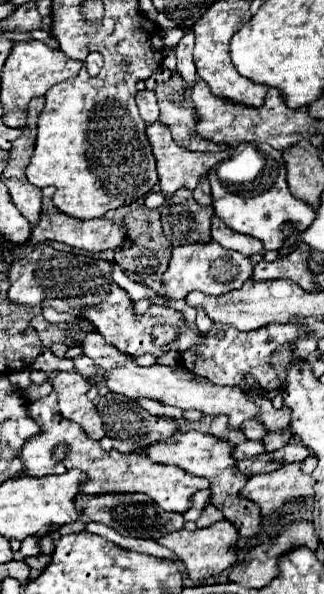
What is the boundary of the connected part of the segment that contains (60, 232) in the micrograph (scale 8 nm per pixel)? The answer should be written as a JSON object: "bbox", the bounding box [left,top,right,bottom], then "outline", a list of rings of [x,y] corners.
{"bbox":[28,187,128,251],"outline":[[[48,187],[42,189],[42,195],[44,195],[42,197],[42,215],[40,215],[38,225],[32,229],[32,237],[28,239],[28,245],[38,245],[42,241],[60,241],[70,247],[78,247],[78,249],[86,249],[86,251],[104,251],[104,249],[116,249],[116,247],[128,245],[124,231],[120,231],[114,223],[110,223],[106,219],[82,221],[82,219],[74,219],[74,217],[60,213],[52,205],[52,193],[54,193],[54,189],[48,189]]]}

